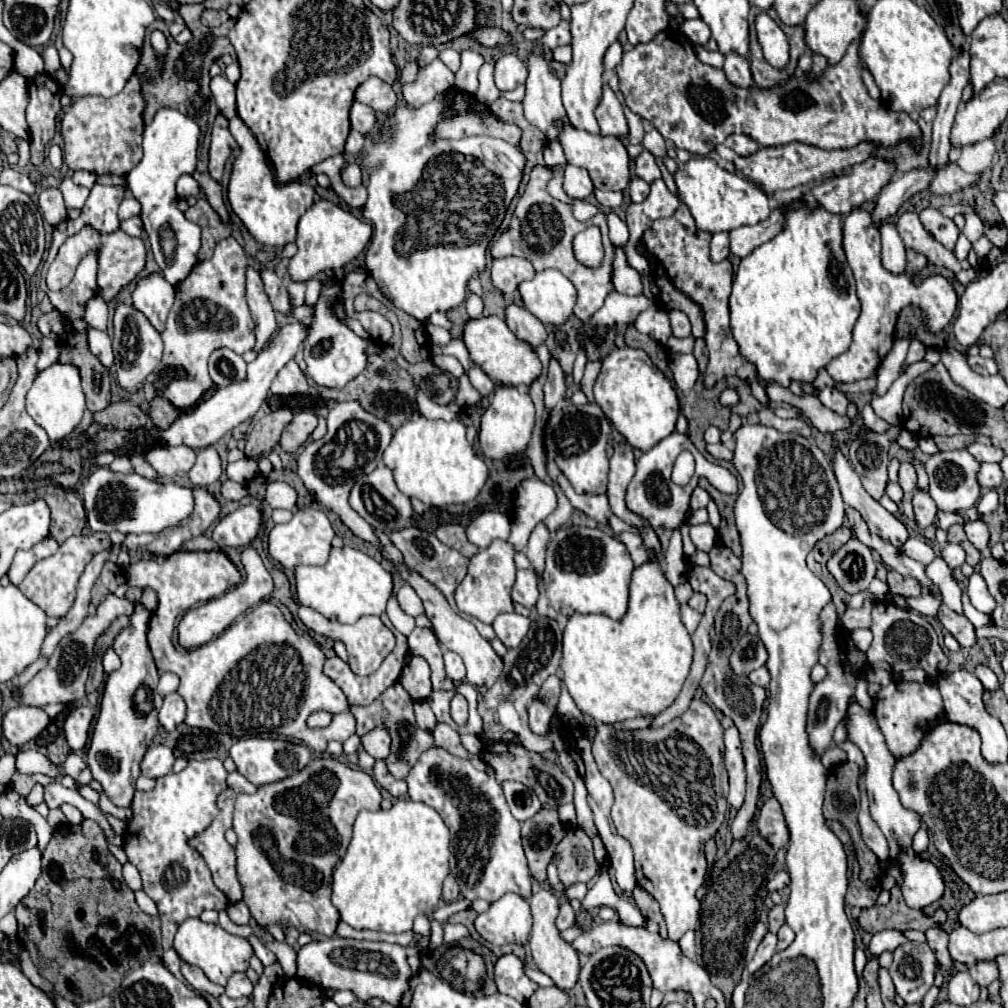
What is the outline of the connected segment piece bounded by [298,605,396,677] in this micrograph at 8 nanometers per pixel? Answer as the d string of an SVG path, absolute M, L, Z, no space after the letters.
M300 605L298 617L300 617L302 623L304 623L308 629L312 629L314 633L326 635L326 637L330 637L332 641L336 641L336 639L342 641L342 643L346 645L346 651L348 651L348 665L350 665L350 669L352 669L356 675L360 675L360 677L372 675L372 673L380 667L380 663L386 659L386 655L394 649L394 643L396 643L392 631L390 631L390 629L380 621L380 617L376 617L376 615L366 615L366 617L360 617L360 619L358 619L356 623L352 623L352 625L344 625L344 623L340 623L340 621L330 621L330 619L326 619L324 615L320 615L318 611L314 611L314 609L310 609L310 607Z

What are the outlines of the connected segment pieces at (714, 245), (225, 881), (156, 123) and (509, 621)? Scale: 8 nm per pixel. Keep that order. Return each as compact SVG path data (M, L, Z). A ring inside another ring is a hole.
M714 233L712 243L710 243L710 257L712 261L722 261L726 259L726 255L730 255L730 247L728 247L728 233Z
M224 789L220 795L218 795L218 815L216 819L212 821L212 825L202 831L200 835L196 835L190 845L204 857L210 873L212 873L212 881L216 883L216 887L228 897L230 903L236 903L242 899L242 889L240 889L240 883L236 879L236 855L234 855L234 847L224 839L224 831L228 827L232 827L232 811L234 811L234 799L236 799L236 793L232 789Z
M160 107L156 111L152 123L146 125L146 129L144 129L144 145L142 145L144 157L126 175L130 193L142 205L140 219L150 237L154 259L156 259L158 267L162 269L164 279L170 285L176 285L176 283L180 283L180 279L186 279L190 275L192 267L198 263L202 229L184 217L184 213L178 209L178 197L176 197L178 177L184 173L194 173L194 169L196 169L198 135L200 135L200 127L196 125L196 121L184 117L176 109Z
M502 613L494 619L492 623L494 631L496 631L496 637L508 647L508 649L514 649L520 645L520 641L524 639L524 635L528 633L528 627L530 627L530 619L528 617L522 617L518 613Z

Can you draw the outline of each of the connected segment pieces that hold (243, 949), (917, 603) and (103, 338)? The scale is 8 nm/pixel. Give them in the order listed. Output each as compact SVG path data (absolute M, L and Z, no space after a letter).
M186 919L178 927L176 939L174 939L174 949L182 961L186 961L188 965L200 967L204 971L204 975L218 985L226 985L226 981L232 973L246 971L248 961L252 957L252 945L244 937L230 935L220 925L202 923L200 919Z
M930 593L926 595L926 597L914 597L914 599L906 599L906 603L908 603L908 609L914 609L914 611L918 611L918 613L922 613L922 615L930 615L930 617L934 617L936 615L936 611L938 611L938 607L940 607L940 597L932 597Z
M90 329L88 331L88 347L92 351L92 355L96 355L96 359L100 359L100 363L104 367L112 367L114 363L114 355L112 355L112 341L106 333L98 331L98 329Z

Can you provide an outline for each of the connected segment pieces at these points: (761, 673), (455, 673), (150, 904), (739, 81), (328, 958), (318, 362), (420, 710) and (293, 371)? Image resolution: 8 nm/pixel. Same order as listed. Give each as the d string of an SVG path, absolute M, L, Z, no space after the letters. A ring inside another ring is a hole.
M760 667L760 669L756 669L756 671L752 671L750 675L748 675L748 679L752 681L752 683L756 683L756 685L760 685L760 687L768 687L768 683L770 683L770 675L768 675L768 669L766 667Z
M444 651L444 665L446 665L446 675L454 681L460 683L466 677L466 669L464 669L464 661L458 653L454 651Z
M136 891L134 895L136 895L136 903L140 905L140 909L142 909L144 913L148 913L148 915L156 915L156 913L158 913L156 903L154 903L144 891Z
M736 53L726 55L726 61L724 61L724 73L726 73L728 81L730 81L732 85L736 85L736 87L748 89L748 87L754 85L752 73L750 73L750 63L748 63L744 57L736 55Z
M330 937L322 941L312 941L298 951L298 977L306 979L318 987L324 989L348 989L352 991L358 1001L368 1003L370 999L382 999L384 1003L392 1007L400 1007L400 999L404 991L408 991L408 983L412 977L410 965L406 961L408 955L418 955L416 947L400 947L400 945L390 945L390 943L380 943L380 941L356 941L356 939L340 939L340 937Z
M326 281L320 291L320 299L314 307L314 319L308 329L308 337L304 343L304 359L306 359L306 371L314 379L316 385L320 387L330 387L330 389L340 389L346 387L360 371L364 371L364 363L368 361L368 351L380 353L368 339L358 337L352 329L342 325L334 315L332 315L332 303L334 297L338 297L340 285L338 281Z
M426 699L414 703L414 713L416 713L416 721L418 721L418 725L422 729L426 729L426 731L432 731L434 729L436 717L432 715L432 709L428 707L428 701Z
M292 359L276 375L276 379L272 381L270 391L274 395L306 395L310 391L310 385L308 385L302 369L298 367L298 363Z

